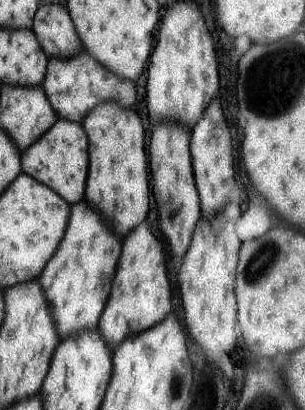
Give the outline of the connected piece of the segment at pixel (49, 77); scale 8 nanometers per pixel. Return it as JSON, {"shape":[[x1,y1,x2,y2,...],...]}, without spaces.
{"shape":[[85,49,71,59,51,57,42,86,58,117,73,123,83,123,83,119,89,115,89,111,93,111,93,107,97,107,99,103,104,101,117,103,117,105,126,108,131,107,137,101,135,99,135,83,131,79,123,79,111,73,105,65,101,65]]}

